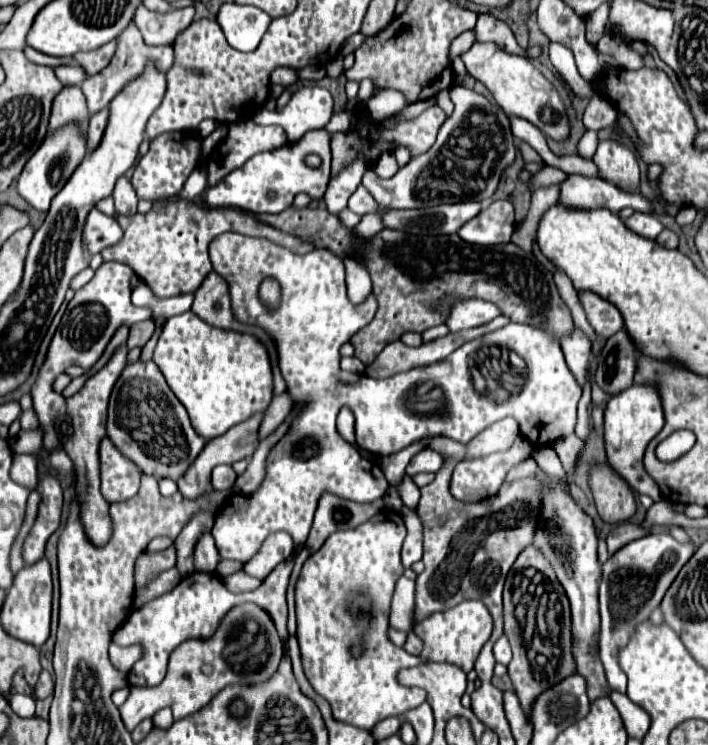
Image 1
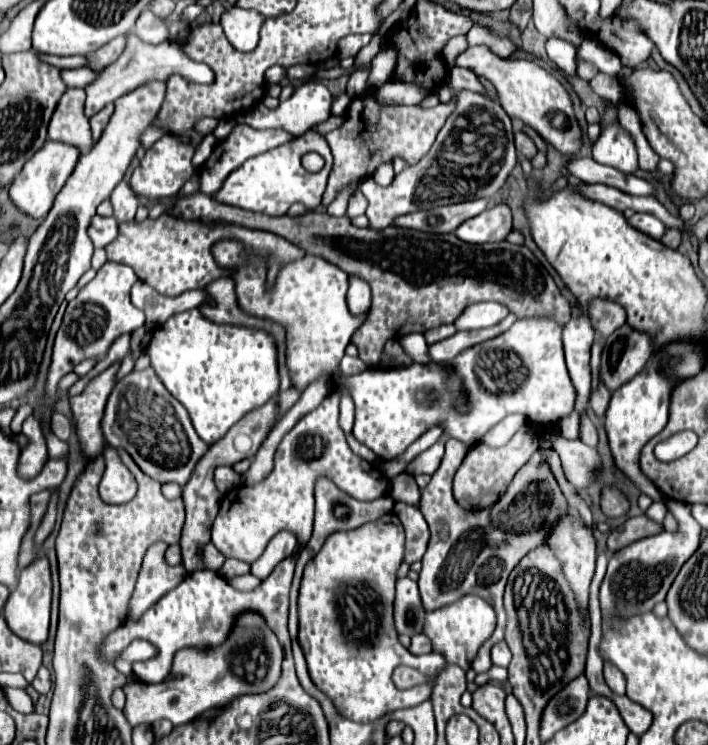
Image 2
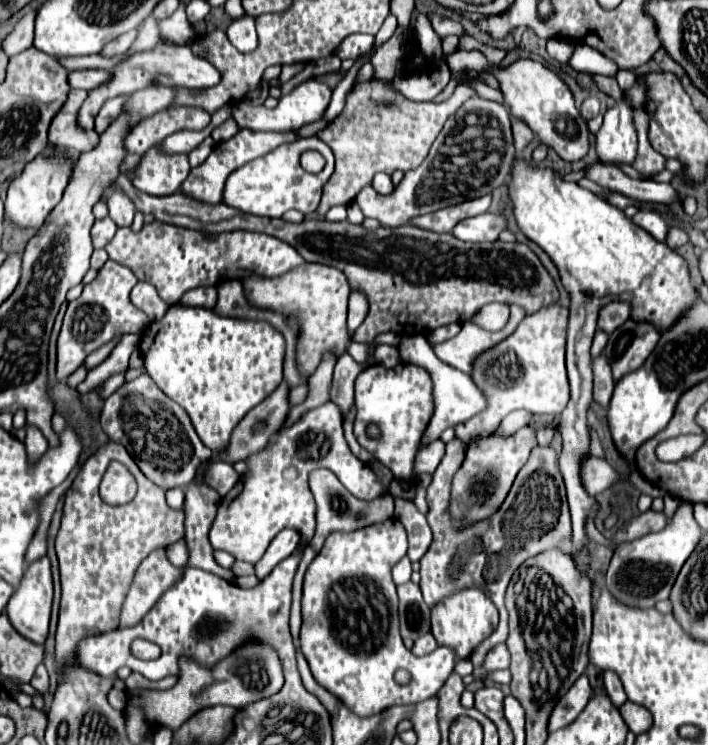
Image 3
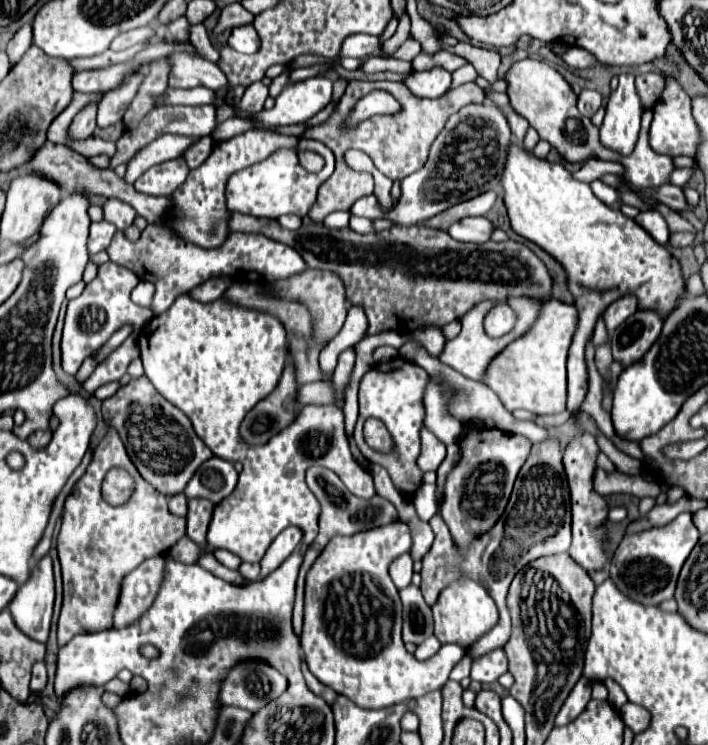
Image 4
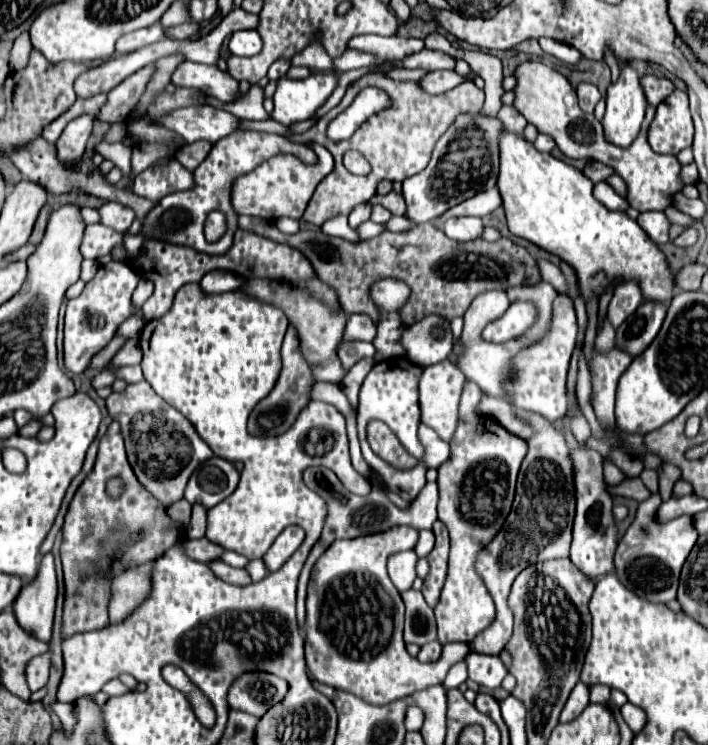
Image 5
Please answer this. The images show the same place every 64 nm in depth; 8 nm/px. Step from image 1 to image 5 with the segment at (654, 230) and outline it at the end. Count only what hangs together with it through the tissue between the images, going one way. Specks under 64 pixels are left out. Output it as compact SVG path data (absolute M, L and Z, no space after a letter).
M642 212L636 220L642 230L652 238L656 244L666 244L668 242L668 218L664 212Z

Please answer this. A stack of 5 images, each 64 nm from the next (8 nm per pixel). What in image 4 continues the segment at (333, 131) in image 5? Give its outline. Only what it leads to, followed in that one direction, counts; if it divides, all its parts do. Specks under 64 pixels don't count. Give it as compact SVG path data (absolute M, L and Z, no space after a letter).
M374 90L356 104L356 108L352 110L352 114L350 114L350 118L348 118L348 124L362 122L364 116L370 118L370 116L374 116L374 114L398 112L398 108L400 108L400 104L398 104L396 99L392 98L388 92Z

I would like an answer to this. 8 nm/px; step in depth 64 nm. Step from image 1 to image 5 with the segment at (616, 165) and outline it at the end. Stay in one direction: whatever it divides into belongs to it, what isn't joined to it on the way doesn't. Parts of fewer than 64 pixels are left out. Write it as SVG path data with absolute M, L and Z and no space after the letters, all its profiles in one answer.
M620 62L620 68L618 82L608 88L602 128L606 142L628 148L640 132L646 110L646 96L640 86L638 72L626 62Z

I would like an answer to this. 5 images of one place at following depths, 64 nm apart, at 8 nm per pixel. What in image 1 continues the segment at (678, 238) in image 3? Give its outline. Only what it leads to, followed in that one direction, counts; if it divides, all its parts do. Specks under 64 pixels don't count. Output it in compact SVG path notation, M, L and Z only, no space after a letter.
M666 228L658 234L656 242L658 242L660 246L664 246L664 248L678 248L678 236L676 236L674 232L666 230Z

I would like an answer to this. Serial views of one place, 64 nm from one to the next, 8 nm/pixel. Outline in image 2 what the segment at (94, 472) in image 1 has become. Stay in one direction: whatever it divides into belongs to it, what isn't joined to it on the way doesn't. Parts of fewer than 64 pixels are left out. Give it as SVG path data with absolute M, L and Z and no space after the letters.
M120 362L112 364L102 374L92 378L82 394L70 398L70 410L72 410L74 422L76 422L80 450L88 462L92 462L100 456L100 450L104 444L104 434L102 434L100 422L104 416L106 400L116 382L118 368L120 368Z

